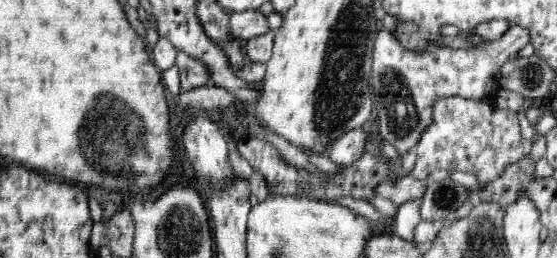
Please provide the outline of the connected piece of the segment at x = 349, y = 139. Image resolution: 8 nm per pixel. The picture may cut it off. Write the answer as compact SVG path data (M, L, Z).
M361 129L341 134L335 142L327 146L330 160L342 166L351 166L361 158L365 150L367 134Z

